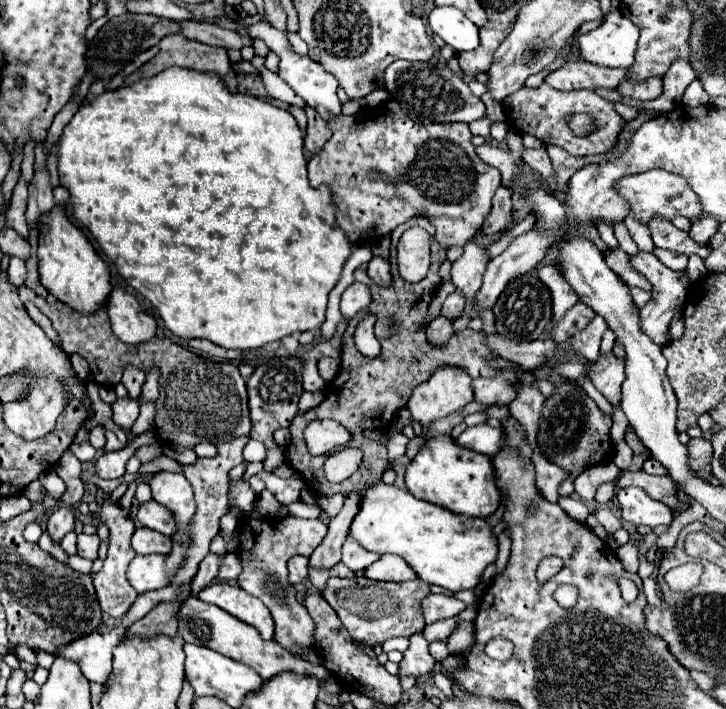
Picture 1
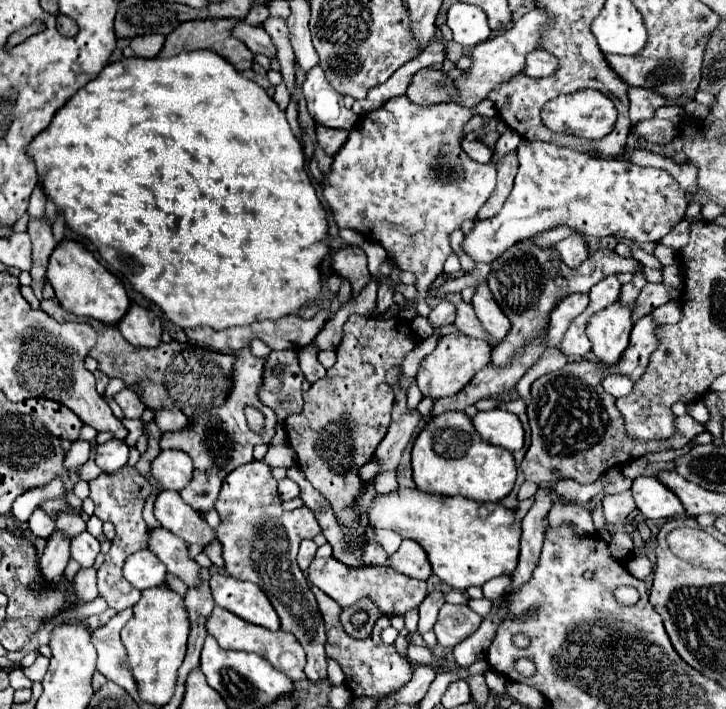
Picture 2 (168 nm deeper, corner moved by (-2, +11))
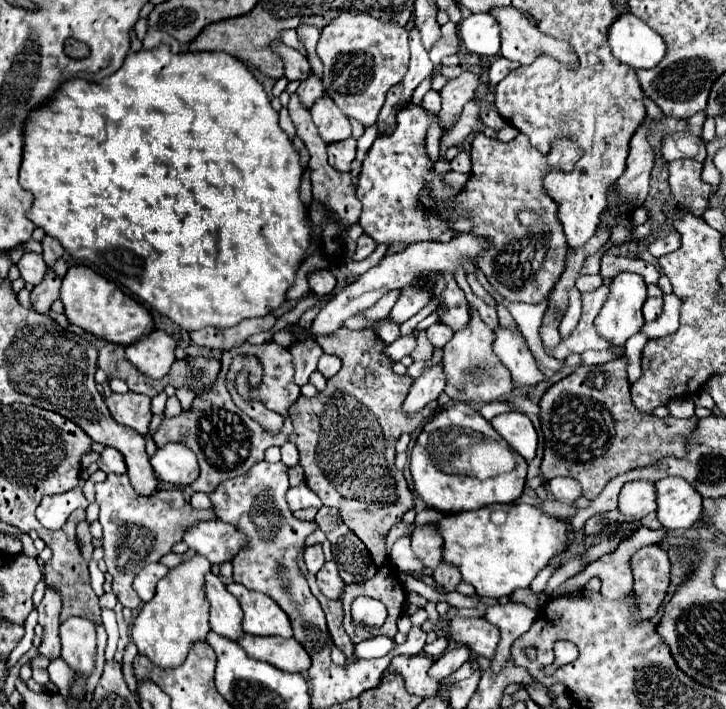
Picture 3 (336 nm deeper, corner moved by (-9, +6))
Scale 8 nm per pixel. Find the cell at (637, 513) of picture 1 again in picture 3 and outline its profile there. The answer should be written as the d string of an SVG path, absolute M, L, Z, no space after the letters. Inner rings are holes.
M663 478L657 482L657 516L669 530L691 528L703 510L703 496L683 478Z

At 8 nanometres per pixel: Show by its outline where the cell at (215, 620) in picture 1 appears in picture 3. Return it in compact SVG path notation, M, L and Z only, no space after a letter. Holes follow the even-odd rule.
M245 634L243 640L239 640L239 646L243 646L251 658L267 662L285 672L305 672L311 666L309 654L299 642L295 642L295 638Z

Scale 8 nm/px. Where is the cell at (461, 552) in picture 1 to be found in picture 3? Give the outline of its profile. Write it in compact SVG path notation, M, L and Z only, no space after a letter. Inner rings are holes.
M492 504L445 516L437 522L443 534L443 560L455 564L465 582L471 582L479 596L503 598L519 588L529 588L533 578L549 566L549 562L567 550L569 526L563 518L551 516L531 504ZM503 510L507 520L503 524L491 522L491 512Z

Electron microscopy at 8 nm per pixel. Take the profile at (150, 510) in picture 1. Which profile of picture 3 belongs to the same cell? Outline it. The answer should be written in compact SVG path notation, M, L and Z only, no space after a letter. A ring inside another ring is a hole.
M221 520L193 526L183 540L191 550L205 554L211 564L231 562L249 544L247 536L239 528Z

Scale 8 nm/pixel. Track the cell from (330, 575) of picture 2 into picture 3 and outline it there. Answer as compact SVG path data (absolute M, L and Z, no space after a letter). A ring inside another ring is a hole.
M325 562L325 566L317 572L317 586L323 596L331 600L339 600L345 588L345 582L339 578L337 564L335 562Z

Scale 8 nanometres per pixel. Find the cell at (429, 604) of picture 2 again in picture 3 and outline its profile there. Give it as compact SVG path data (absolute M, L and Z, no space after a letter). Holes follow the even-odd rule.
M441 562L441 564L435 568L433 578L437 580L437 584L439 584L445 592L453 592L455 586L461 582L459 570L457 570L453 564L449 564L449 562Z

